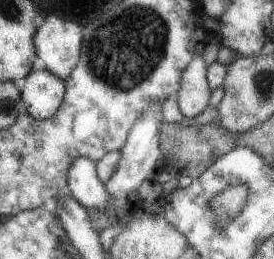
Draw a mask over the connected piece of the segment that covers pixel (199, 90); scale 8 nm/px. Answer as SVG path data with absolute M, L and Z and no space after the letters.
M203 54L197 55L183 71L180 78L180 87L175 94L178 107L183 116L195 118L199 116L207 106L211 88L206 79L207 64L205 64Z

